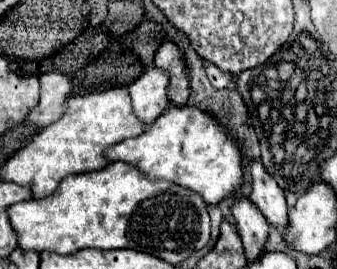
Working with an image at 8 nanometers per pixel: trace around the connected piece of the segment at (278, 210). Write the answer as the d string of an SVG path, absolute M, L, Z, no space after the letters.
M251 160L249 164L249 174L251 174L251 202L265 214L265 218L279 226L287 226L287 204L283 190L277 186L273 176L267 174L265 166L261 160Z

